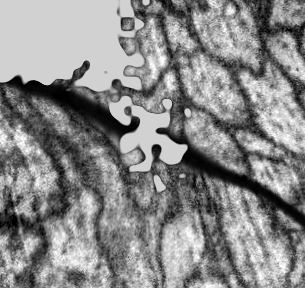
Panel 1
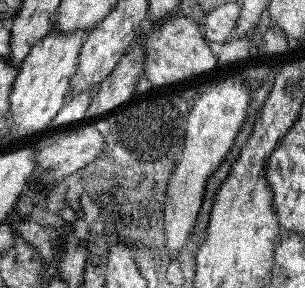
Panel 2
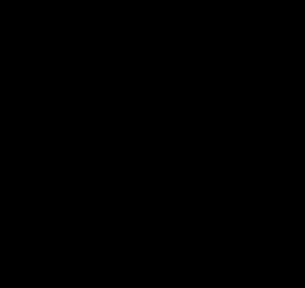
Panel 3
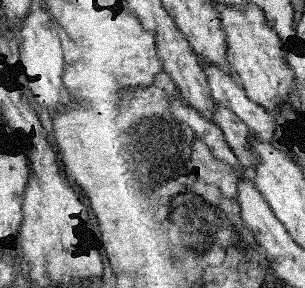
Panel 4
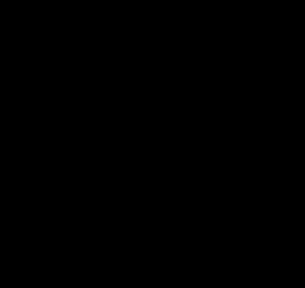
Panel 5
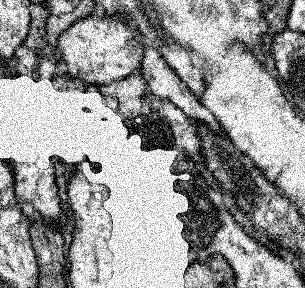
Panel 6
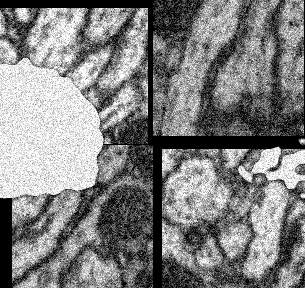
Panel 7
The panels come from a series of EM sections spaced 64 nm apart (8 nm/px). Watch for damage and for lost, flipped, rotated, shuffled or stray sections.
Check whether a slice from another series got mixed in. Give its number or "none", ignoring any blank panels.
none

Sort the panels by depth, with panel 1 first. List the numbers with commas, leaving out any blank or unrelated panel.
1, 2, 4, 7, 6

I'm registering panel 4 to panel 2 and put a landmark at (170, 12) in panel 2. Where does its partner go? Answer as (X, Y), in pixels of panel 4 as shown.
(139, 8)

